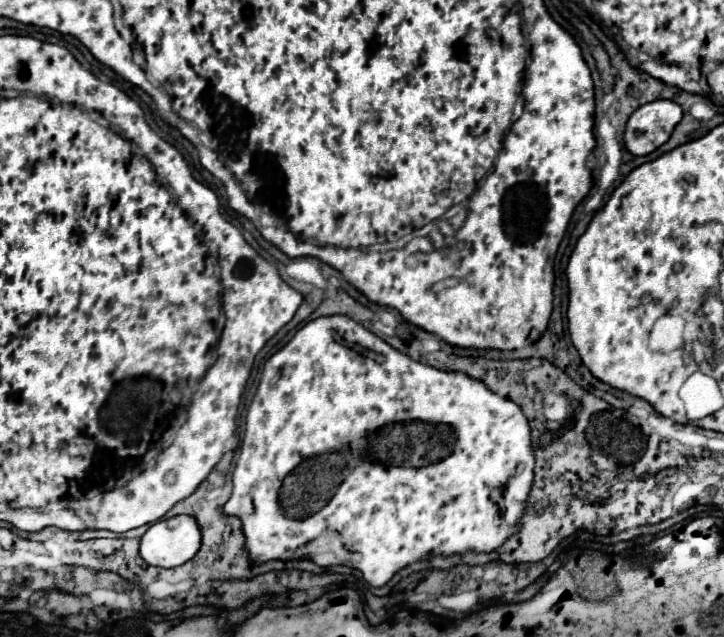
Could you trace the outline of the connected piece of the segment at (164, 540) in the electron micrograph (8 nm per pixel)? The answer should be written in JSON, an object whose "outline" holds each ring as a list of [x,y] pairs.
{"outline":[[[190,515],[162,519],[142,535],[140,557],[148,565],[178,567],[200,549],[200,529]]]}

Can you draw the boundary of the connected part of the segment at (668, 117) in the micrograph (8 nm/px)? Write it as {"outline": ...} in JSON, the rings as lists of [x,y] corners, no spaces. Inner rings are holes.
{"outline":[[[658,99],[636,109],[624,131],[624,145],[632,155],[648,155],[668,141],[682,119],[682,107],[668,99]]]}

